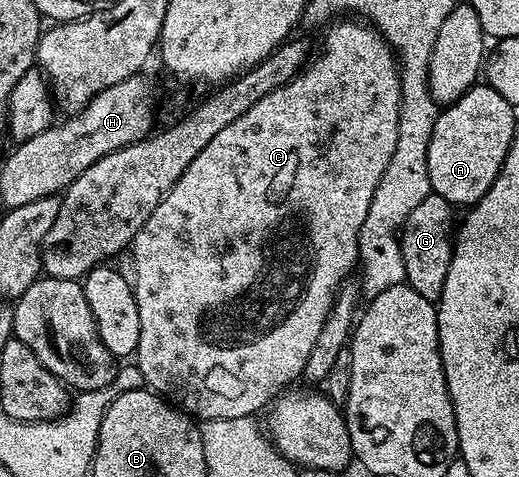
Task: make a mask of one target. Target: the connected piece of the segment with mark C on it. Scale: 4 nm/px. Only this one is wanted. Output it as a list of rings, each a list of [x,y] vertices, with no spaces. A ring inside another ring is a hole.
[[[353,18],[338,19],[336,22],[330,23],[324,31],[325,30],[325,41],[321,44],[322,56],[319,57],[318,60],[316,57],[308,67],[298,72],[297,75],[294,76],[289,83],[284,84],[282,88],[279,90],[271,90],[271,94],[259,98],[259,102],[255,102],[255,106],[251,106],[251,110],[247,110],[247,114],[242,114],[240,118],[235,118],[235,122],[231,122],[231,126],[227,126],[219,134],[215,134],[215,138],[211,138],[211,142],[207,142],[207,146],[203,146],[203,150],[196,156],[195,162],[191,162],[191,166],[187,166],[187,170],[183,170],[179,182],[175,182],[175,186],[171,186],[171,190],[161,199],[159,206],[155,206],[151,218],[147,218],[147,222],[143,222],[143,226],[135,234],[131,245],[131,253],[133,252],[131,283],[133,286],[133,297],[135,297],[137,305],[139,306],[139,346],[135,353],[135,362],[143,374],[146,385],[148,385],[152,391],[156,392],[158,396],[172,402],[176,407],[184,410],[190,417],[196,418],[198,421],[214,420],[215,418],[243,418],[244,416],[253,416],[257,414],[257,411],[259,411],[261,407],[264,409],[278,393],[288,389],[290,385],[292,385],[289,384],[292,380],[298,379],[300,381],[302,379],[305,367],[307,366],[307,357],[315,347],[315,341],[319,339],[319,330],[323,330],[323,322],[327,322],[329,311],[333,305],[333,299],[337,297],[337,289],[346,283],[348,276],[345,275],[347,275],[352,268],[354,271],[355,265],[358,263],[357,239],[359,238],[359,230],[363,226],[363,218],[367,218],[367,206],[371,206],[371,198],[375,198],[375,186],[379,186],[379,178],[383,178],[383,170],[387,170],[387,162],[391,162],[391,154],[395,154],[395,138],[399,138],[401,74],[393,49],[390,48],[387,41],[381,37],[380,32],[378,32],[376,28],[370,26],[368,23],[358,22]]]

